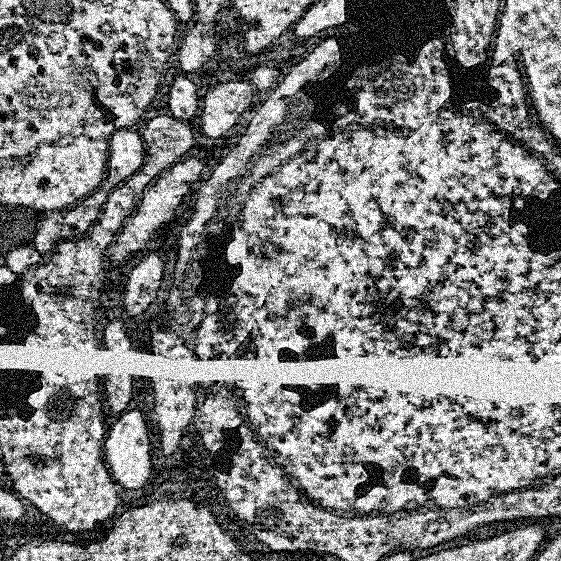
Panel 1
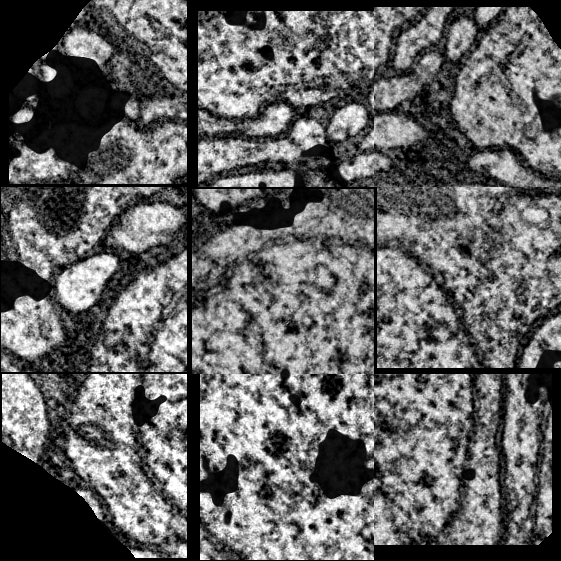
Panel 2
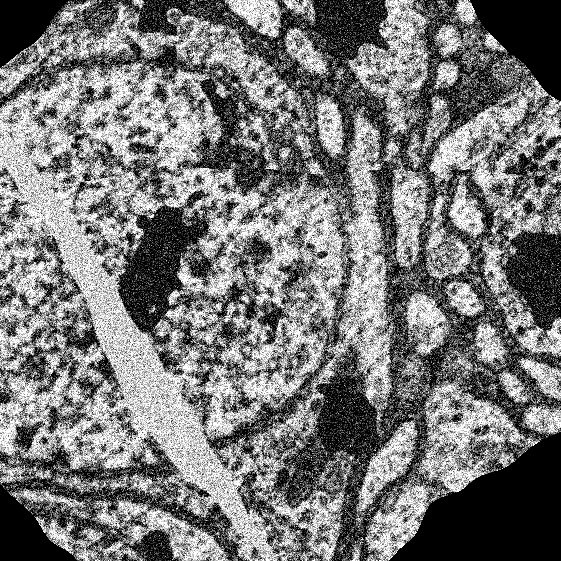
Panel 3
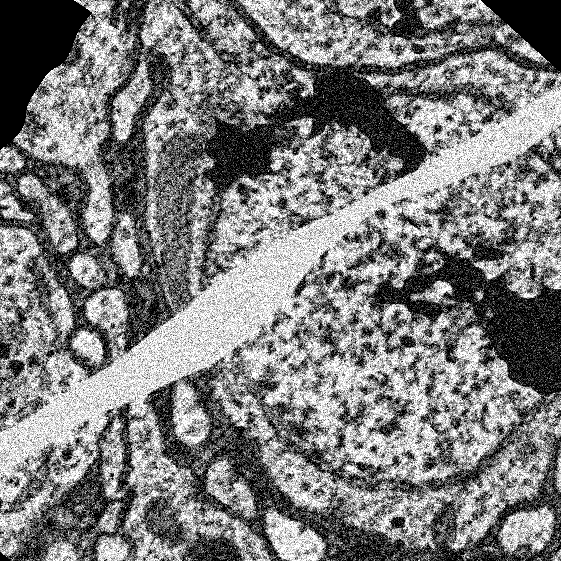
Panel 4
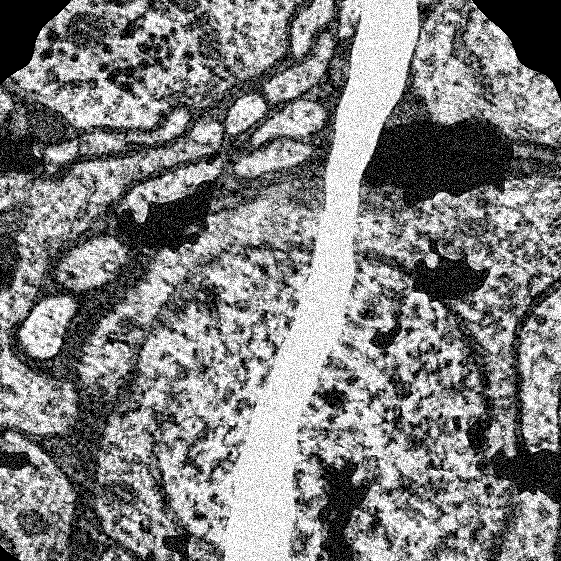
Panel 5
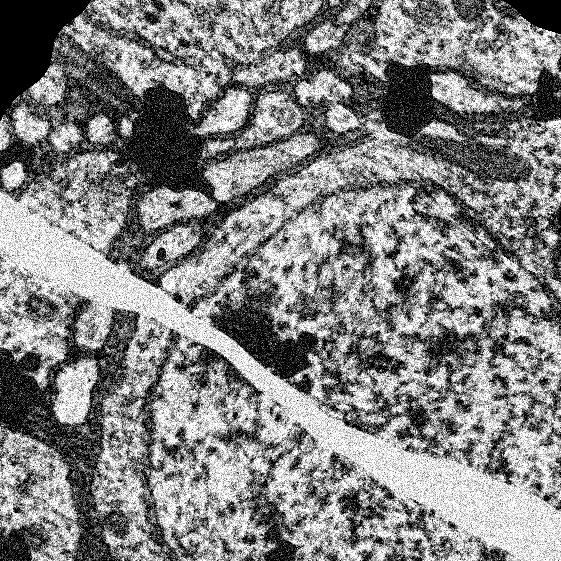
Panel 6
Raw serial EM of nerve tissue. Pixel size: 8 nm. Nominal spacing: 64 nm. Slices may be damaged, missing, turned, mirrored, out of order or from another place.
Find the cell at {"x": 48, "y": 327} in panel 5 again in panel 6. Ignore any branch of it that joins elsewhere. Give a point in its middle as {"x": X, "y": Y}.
{"x": 72, "y": 404}

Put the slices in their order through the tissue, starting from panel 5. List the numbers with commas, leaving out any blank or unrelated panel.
5, 2, 4, 1, 3, 6

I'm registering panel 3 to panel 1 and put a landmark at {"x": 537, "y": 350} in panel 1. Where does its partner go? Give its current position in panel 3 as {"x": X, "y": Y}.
{"x": 0, "y": 309}

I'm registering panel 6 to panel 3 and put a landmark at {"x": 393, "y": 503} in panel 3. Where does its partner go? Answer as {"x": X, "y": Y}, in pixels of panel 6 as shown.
{"x": 493, "y": 79}

